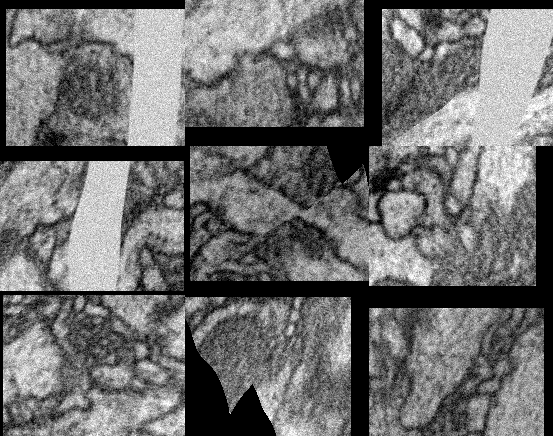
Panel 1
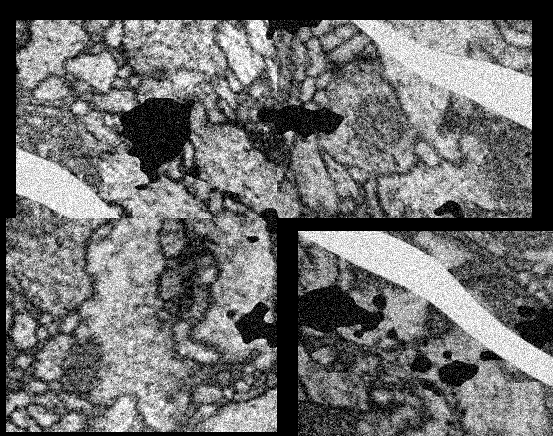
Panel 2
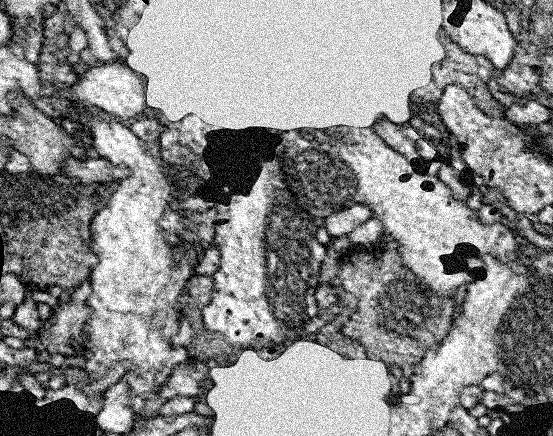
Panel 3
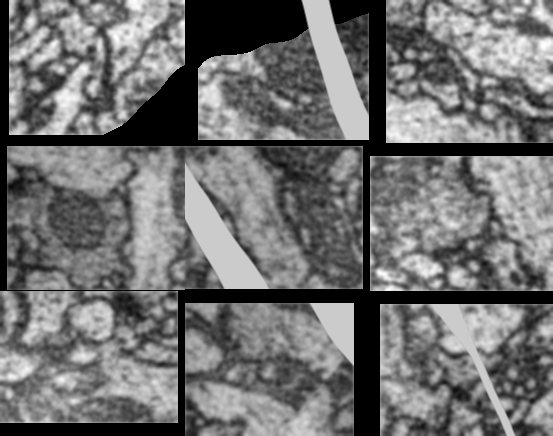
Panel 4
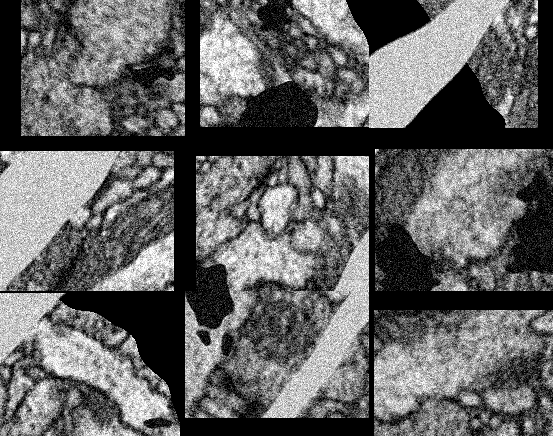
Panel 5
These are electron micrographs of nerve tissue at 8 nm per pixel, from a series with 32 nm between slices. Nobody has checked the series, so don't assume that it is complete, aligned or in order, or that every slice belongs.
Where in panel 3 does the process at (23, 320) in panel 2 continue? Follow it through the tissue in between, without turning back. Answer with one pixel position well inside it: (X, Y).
(26, 315)

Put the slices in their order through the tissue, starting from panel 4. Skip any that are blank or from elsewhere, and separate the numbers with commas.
4, 3, 1, 5, 2

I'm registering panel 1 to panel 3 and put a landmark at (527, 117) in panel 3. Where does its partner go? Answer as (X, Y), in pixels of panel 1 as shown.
(397, 337)

